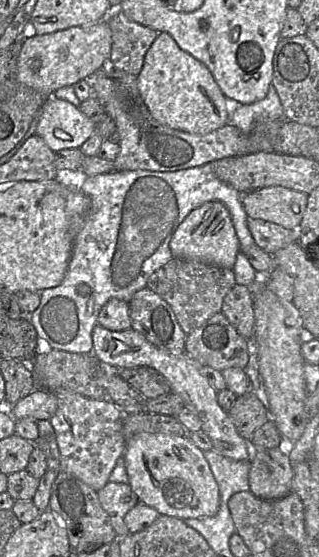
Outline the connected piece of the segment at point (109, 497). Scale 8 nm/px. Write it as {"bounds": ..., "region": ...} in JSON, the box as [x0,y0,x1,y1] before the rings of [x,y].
{"bounds":[97,482,139,539],"region":[[[108,482],[97,493],[103,509],[110,517],[118,539],[127,536],[129,531],[125,524],[125,516],[139,503],[131,486],[124,483]]]}

